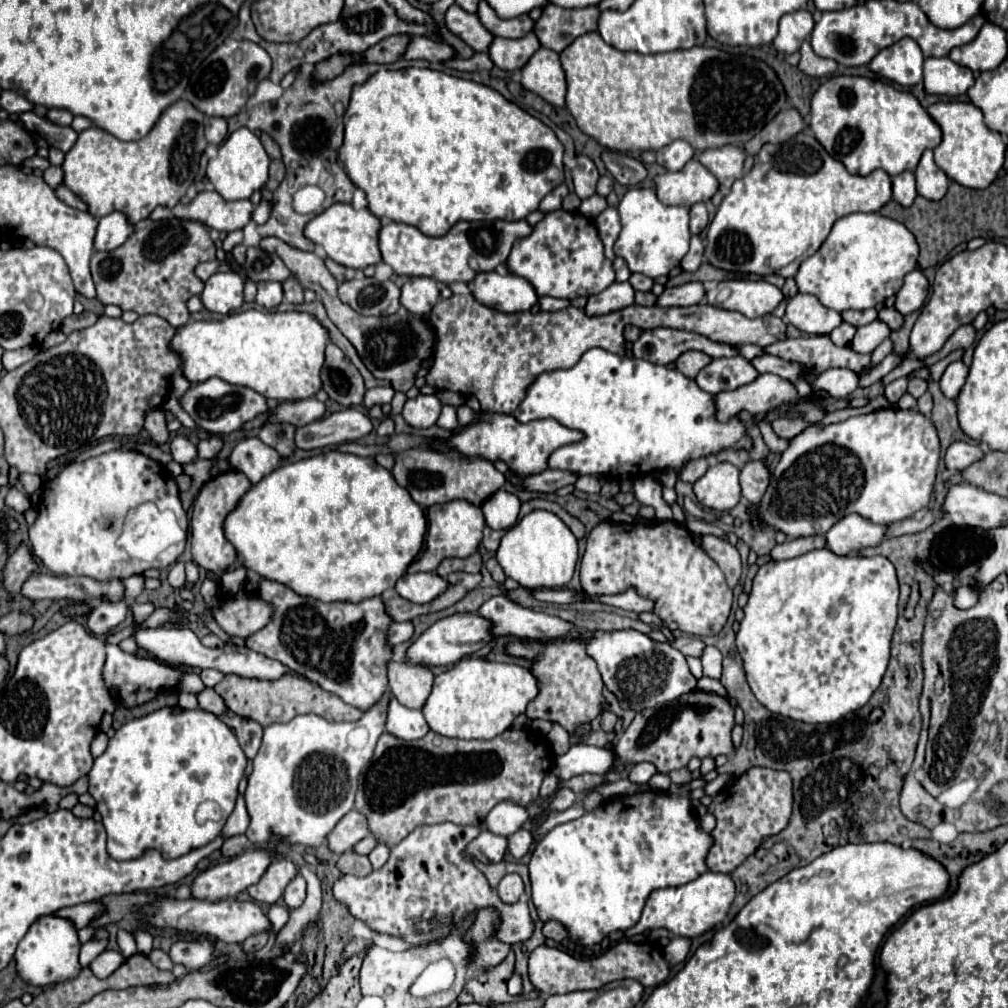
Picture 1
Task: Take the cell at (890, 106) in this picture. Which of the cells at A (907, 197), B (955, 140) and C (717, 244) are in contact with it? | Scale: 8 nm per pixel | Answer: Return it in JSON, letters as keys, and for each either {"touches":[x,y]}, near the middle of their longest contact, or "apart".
{"A":{"touches":[903,172]},"B":{"touches":[938,126]},"C":{"touches":[842,162]}}

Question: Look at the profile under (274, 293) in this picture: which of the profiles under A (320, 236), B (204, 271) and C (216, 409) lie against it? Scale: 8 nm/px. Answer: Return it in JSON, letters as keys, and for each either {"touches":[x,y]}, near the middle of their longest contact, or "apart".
{"A":"apart","B":"apart","C":"apart"}

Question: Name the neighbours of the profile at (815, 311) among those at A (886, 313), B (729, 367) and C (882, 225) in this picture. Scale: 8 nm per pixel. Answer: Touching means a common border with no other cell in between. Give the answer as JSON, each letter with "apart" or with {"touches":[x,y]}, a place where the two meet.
{"A":"apart","B":"apart","C":{"touches":[820,301]}}

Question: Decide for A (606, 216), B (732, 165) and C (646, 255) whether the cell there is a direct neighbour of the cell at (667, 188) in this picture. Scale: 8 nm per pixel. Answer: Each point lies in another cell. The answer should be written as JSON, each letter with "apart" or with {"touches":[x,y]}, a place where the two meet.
{"A":"apart","B":{"touches":[708,170]},"C":{"touches":[665,204]}}

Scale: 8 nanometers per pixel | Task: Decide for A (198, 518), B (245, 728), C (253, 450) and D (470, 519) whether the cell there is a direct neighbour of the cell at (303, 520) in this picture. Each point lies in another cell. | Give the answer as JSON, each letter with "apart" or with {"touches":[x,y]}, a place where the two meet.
{"A":{"touches":[224,519]},"B":"apart","C":{"touches":[267,474]},"D":{"touches":[423,541]}}

